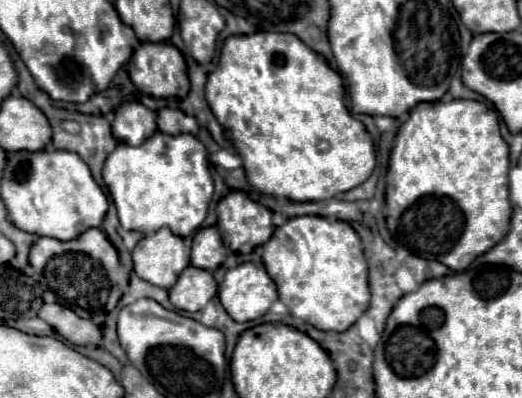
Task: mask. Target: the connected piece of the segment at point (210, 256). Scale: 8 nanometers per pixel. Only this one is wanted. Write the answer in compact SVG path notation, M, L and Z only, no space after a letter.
M217 227L199 229L193 237L190 264L199 269L217 269L225 261L225 247Z

